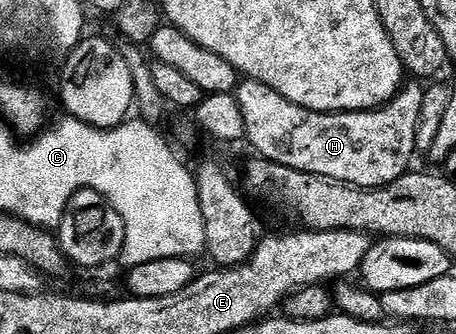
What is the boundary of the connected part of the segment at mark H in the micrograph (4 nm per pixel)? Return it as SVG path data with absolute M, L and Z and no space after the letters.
M244 78L233 94L245 119L246 142L251 142L254 154L268 159L278 167L304 171L310 175L333 177L355 187L384 187L408 174L411 158L417 155L417 117L421 117L421 101L425 87L419 81L407 81L399 92L381 107L371 111L310 111L269 89L256 79Z

